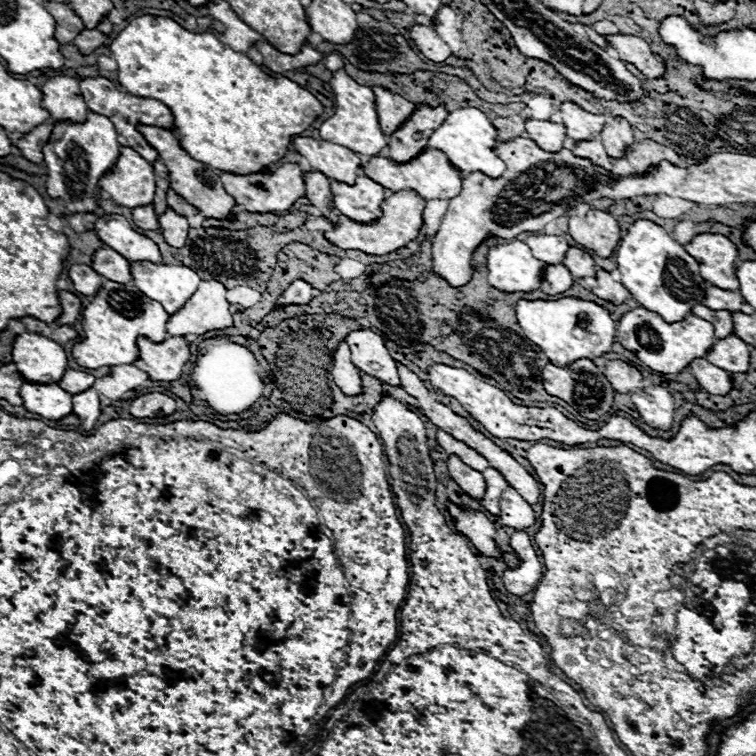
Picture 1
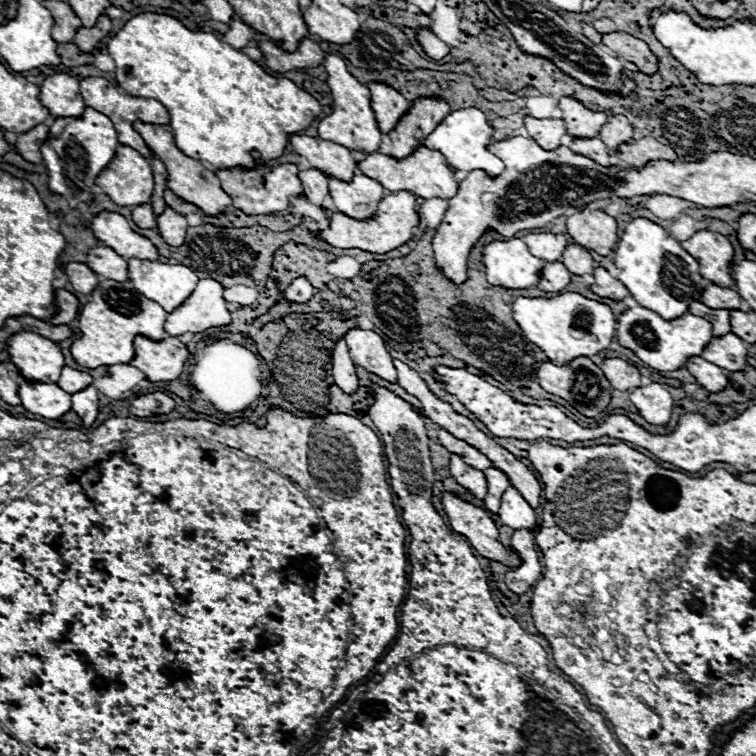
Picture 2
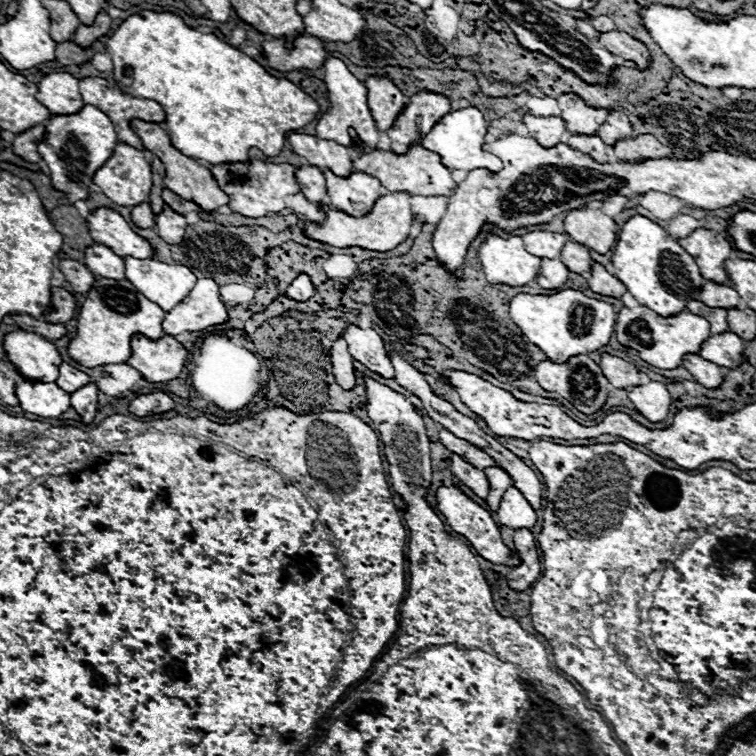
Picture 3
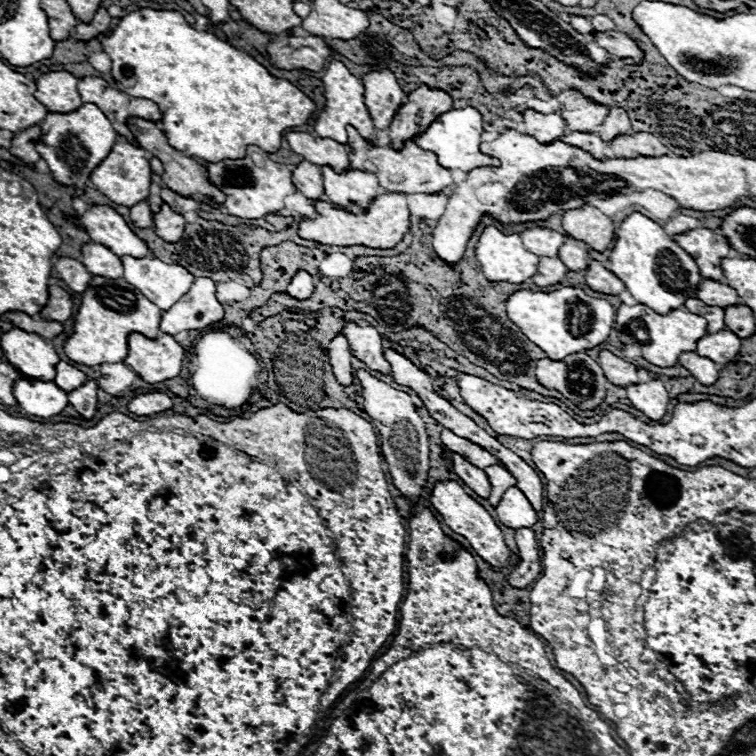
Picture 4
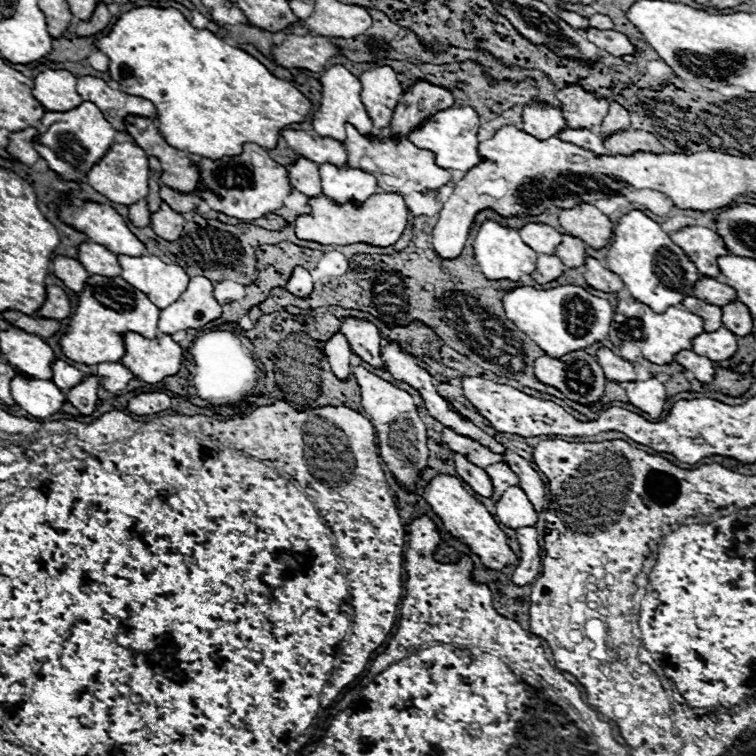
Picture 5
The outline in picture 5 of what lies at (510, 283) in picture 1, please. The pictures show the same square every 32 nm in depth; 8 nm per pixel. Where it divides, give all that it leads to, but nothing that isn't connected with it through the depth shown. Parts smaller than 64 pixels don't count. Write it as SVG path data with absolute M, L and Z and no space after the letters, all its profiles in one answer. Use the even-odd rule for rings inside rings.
M482 220L478 234L474 238L472 250L474 250L476 262L480 264L482 274L490 280L500 280L500 278L518 280L520 274L532 274L536 266L536 256L538 256L534 250L530 250L530 246L524 244L524 240L518 236L514 228L496 220Z

